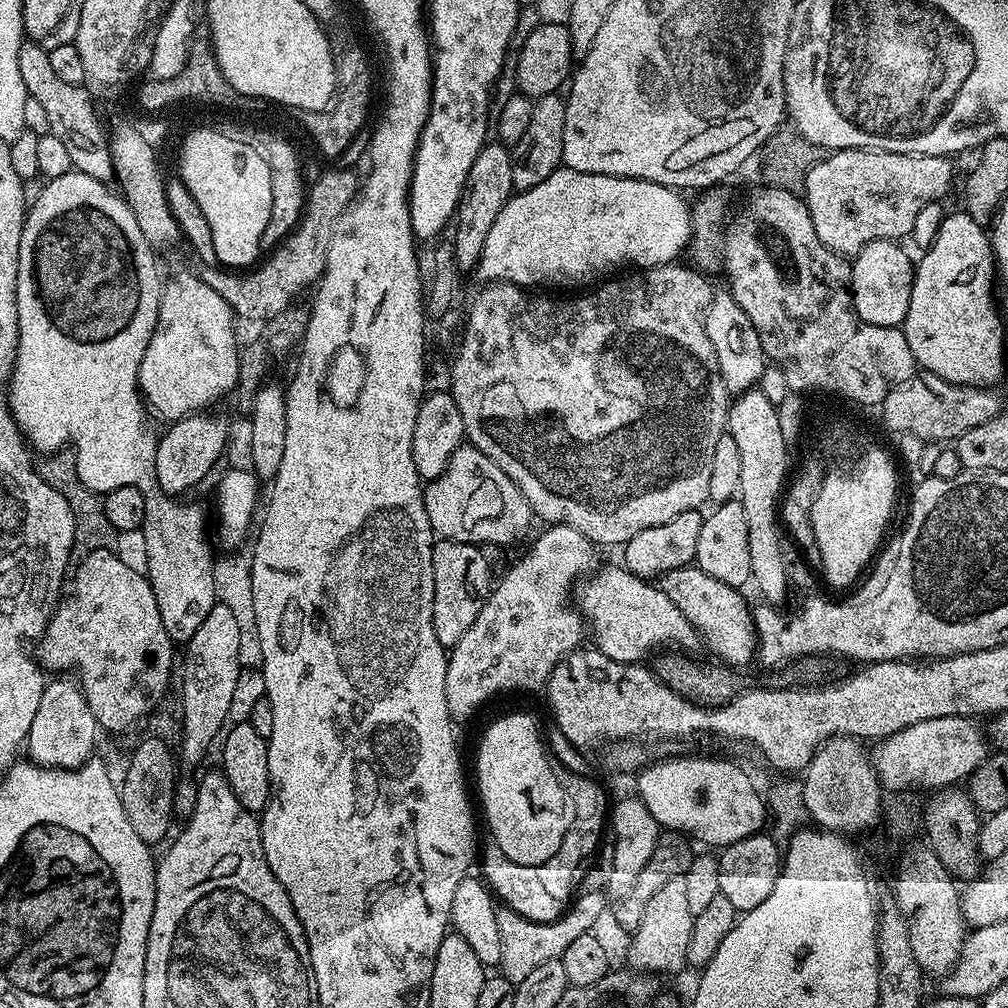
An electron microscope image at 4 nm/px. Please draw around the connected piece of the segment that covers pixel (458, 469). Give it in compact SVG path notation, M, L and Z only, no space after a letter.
M470 442L454 450L446 470L442 470L437 480L427 481L424 509L432 531L439 539L477 546L527 541L534 521L532 507L522 490L518 490L511 478Z

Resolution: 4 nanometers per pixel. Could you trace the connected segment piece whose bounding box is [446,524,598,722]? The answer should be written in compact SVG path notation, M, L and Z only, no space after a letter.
M553 524L545 527L545 532L531 541L532 549L505 574L504 577L495 581L494 587L489 591L484 604L478 610L478 618L474 618L474 626L470 626L470 630L466 630L466 634L462 634L462 638L458 638L458 642L447 653L448 665L446 666L446 706L448 713L452 715L453 721L468 720L487 700L495 698L499 692L512 692L515 688L540 688L543 689L547 685L550 674L554 670L554 666L558 666L558 662L570 653L575 652L581 647L583 636L586 636L586 625L577 609L573 607L574 585L578 578L587 577L589 574L597 571L596 564L597 545L593 544L578 530L574 530L574 526L566 526L565 524Z

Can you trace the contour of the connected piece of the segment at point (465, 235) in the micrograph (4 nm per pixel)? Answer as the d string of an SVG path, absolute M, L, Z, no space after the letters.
M499 142L485 143L478 158L474 158L474 166L470 166L470 174L464 183L464 193L460 195L460 207L456 209L454 217L456 263L461 269L475 269L480 261L482 248L486 246L486 238L490 235L490 226L494 226L494 218L502 214L502 206L506 206L506 202L514 195L512 187L514 156L508 152L511 151Z

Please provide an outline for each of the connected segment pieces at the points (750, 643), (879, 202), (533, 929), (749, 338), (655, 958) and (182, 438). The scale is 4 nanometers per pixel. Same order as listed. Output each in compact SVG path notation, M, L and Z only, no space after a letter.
M689 566L675 568L659 577L658 586L686 614L694 625L702 644L705 644L725 665L748 664L758 652L756 623L752 621L752 608L744 601L744 592L739 588L726 586L718 578L710 578L701 568Z
M841 148L833 151L820 164L813 166L805 179L805 190L802 199L808 205L810 218L814 222L814 230L818 232L818 238L832 252L845 258L855 257L856 253L875 240L891 240L893 242L903 241L911 234L911 227L914 226L914 218L930 203L943 201L943 196L952 188L952 163L953 161L946 156L923 156L922 154L902 154L901 152L878 152L874 148Z
M603 891L600 892L588 892L585 896L577 895L564 915L558 917L554 922L545 924L530 922L514 910L503 906L497 907L498 934L502 937L502 958L498 968L503 976L511 984L522 982L522 978L527 978L536 967L543 966L551 960L560 959L566 946L570 946L570 942L575 942L581 934L593 931L597 927L595 924L603 918L608 904L610 908L609 897Z
M713 291L712 301L704 315L704 325L710 338L710 346L714 346L718 370L722 374L722 382L729 397L735 398L744 392L753 391L764 373L766 357L762 350L762 342L758 338L758 330L754 330L754 322L750 322L746 310L742 310L742 306L734 302L731 292Z
M683 876L670 878L670 882L666 882L666 886L662 886L659 890L654 890L654 894L650 894L650 902L646 902L646 906L642 910L642 922L638 926L638 930L631 933L632 945L628 948L628 960L632 964L629 965L635 971L649 974L680 972L683 968L687 969L689 967L688 947L690 946L693 919L690 905L686 899L686 882Z
M197 414L184 416L169 423L168 433L156 441L156 469L154 484L159 491L169 494L188 492L195 484L200 484L212 472L212 467L220 460L224 447L228 444L228 420L224 416Z

